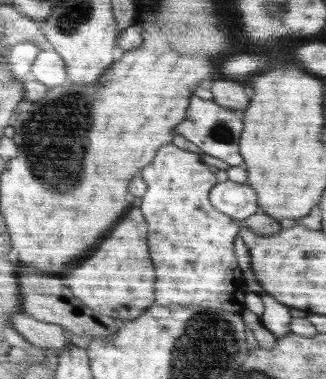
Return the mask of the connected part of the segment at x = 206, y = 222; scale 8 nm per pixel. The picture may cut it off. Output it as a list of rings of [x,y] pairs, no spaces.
[[[169,144],[167,147],[163,147],[163,152],[157,152],[159,156],[155,156],[155,164],[151,164],[151,168],[147,168],[147,172],[141,172],[141,178],[147,182],[147,193],[143,196],[143,202],[139,206],[138,210],[142,213],[142,216],[147,216],[147,223],[151,224],[151,236],[147,236],[147,244],[151,244],[151,260],[155,260],[155,268],[159,268],[159,284],[155,284],[155,296],[159,296],[159,306],[202,306],[211,310],[229,310],[231,314],[241,314],[245,310],[245,294],[247,294],[247,286],[245,286],[244,276],[241,276],[241,270],[237,266],[237,253],[233,250],[233,240],[241,228],[243,222],[234,220],[233,217],[227,216],[226,213],[218,212],[218,210],[210,204],[210,192],[215,188],[215,176],[213,172],[209,170],[209,167],[205,166],[205,163],[199,162],[199,154],[187,150],[178,148],[174,144]]]

